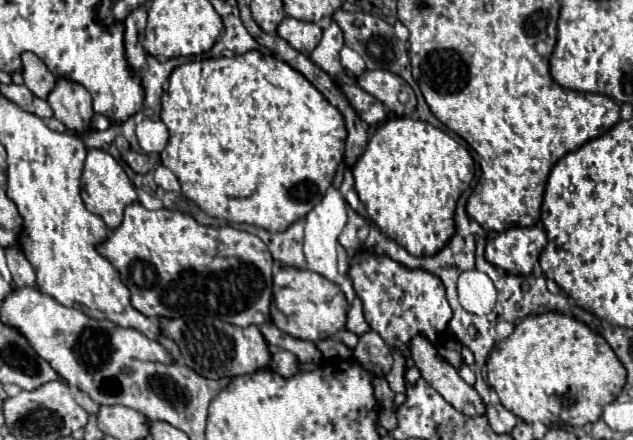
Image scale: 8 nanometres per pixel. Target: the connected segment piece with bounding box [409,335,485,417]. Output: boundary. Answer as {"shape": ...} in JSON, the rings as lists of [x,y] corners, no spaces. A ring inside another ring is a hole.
{"shape":[[[413,337],[409,347],[423,379],[433,389],[437,389],[445,401],[449,401],[459,413],[467,417],[485,415],[485,403],[479,393],[459,377],[453,365],[449,365],[437,355],[435,347],[425,337]]]}

